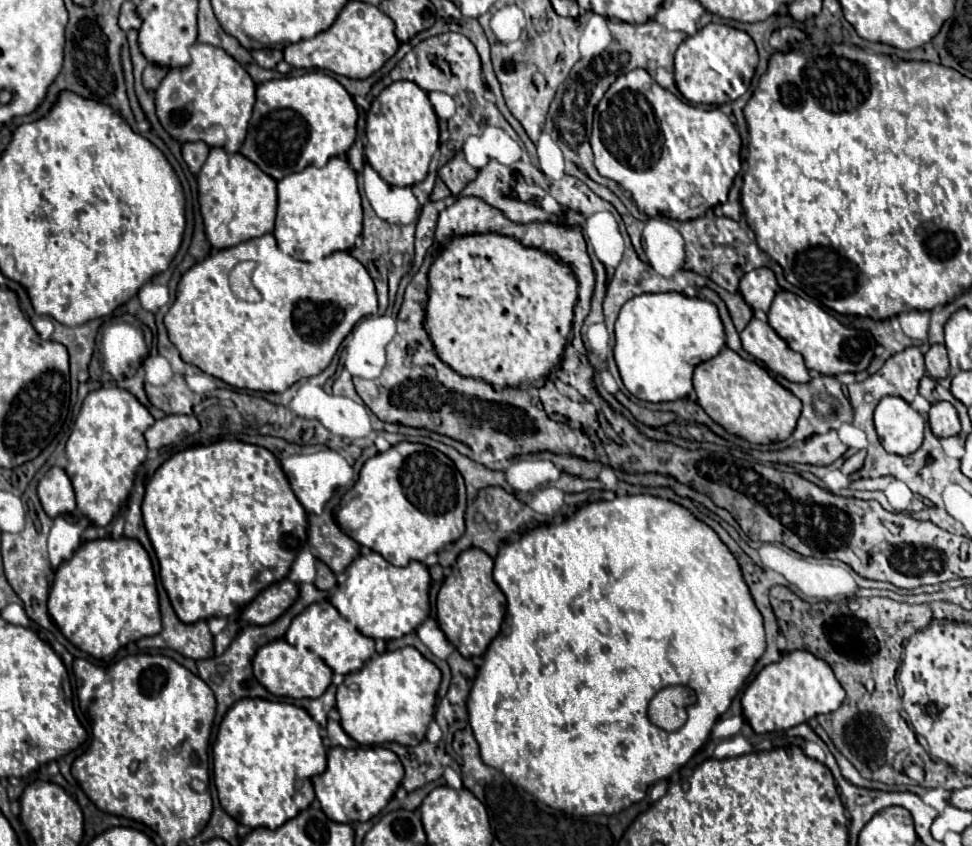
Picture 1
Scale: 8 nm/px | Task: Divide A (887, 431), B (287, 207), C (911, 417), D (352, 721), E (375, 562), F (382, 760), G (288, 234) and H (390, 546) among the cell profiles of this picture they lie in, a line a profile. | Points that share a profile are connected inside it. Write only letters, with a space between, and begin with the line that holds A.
A C
B G
D
E
F
H

